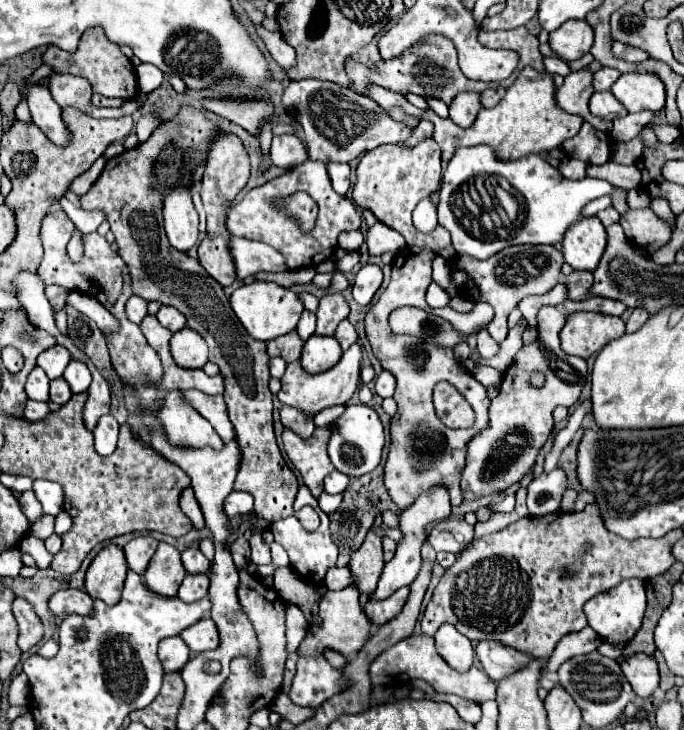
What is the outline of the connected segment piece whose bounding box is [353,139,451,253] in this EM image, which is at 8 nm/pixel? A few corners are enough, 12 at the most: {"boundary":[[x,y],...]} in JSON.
{"boundary":[[433,139],[413,149],[381,145],[357,167],[353,201],[401,233],[439,253],[440,225],[413,227],[421,197],[441,183]]}

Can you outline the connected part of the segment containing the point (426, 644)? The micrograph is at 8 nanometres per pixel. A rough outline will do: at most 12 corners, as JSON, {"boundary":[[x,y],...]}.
{"boundary":[[411,635],[369,667],[372,686],[414,679],[483,703],[495,681],[447,667],[429,635]]}

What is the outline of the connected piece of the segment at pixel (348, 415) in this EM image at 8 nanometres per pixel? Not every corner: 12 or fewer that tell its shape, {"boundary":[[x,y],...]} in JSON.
{"boundary":[[347,405],[327,451],[349,477],[371,473],[385,435],[373,407]]}

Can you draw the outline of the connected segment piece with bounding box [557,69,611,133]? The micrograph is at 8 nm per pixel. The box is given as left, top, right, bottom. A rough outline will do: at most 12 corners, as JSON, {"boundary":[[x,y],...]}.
{"boundary":[[569,73],[559,87],[557,105],[581,115],[599,131],[611,131],[607,119],[589,111],[593,73]]}

